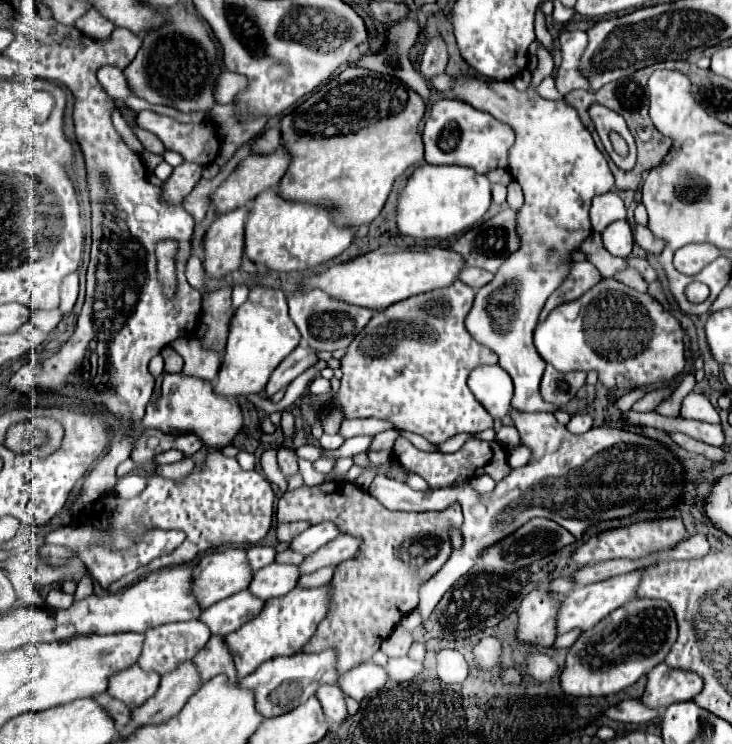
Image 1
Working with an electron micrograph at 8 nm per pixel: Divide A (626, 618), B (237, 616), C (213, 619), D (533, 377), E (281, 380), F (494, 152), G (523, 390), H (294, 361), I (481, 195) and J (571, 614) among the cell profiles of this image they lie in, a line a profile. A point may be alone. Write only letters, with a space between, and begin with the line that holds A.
A
B C
D G
E H
F
I
J

